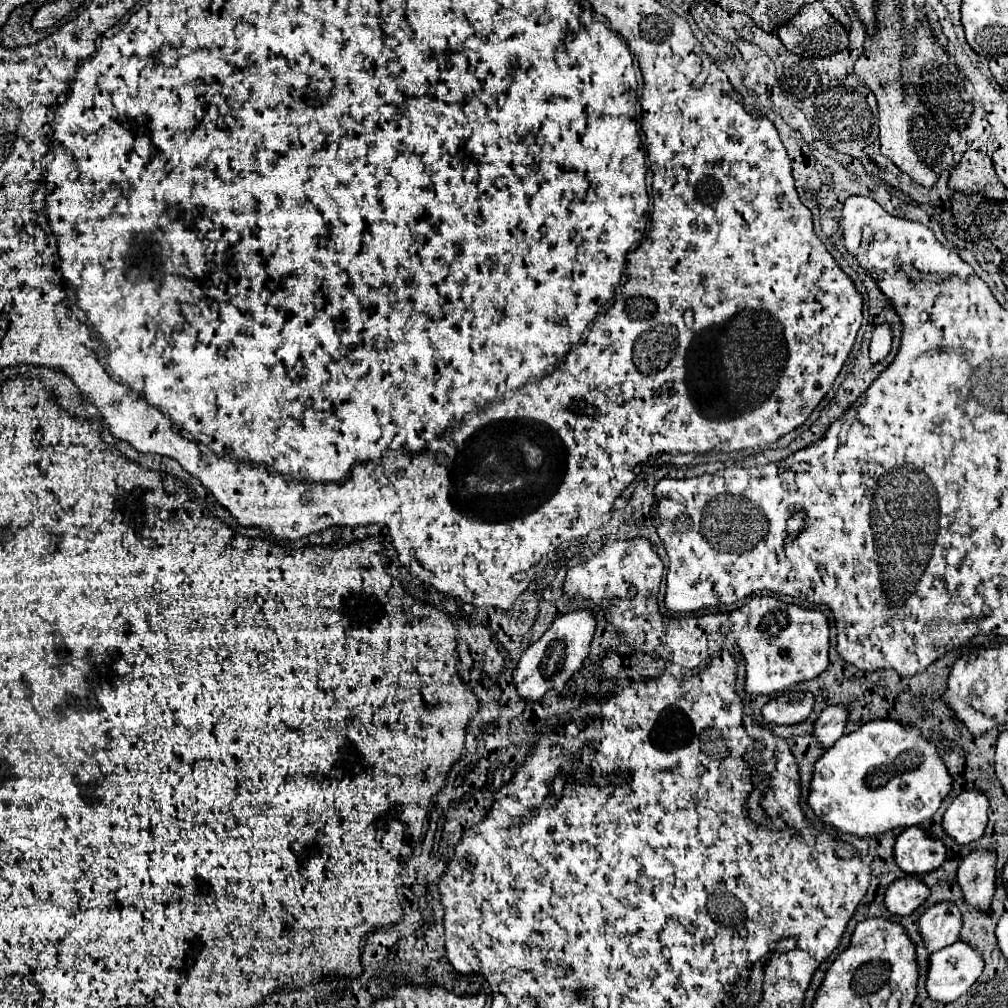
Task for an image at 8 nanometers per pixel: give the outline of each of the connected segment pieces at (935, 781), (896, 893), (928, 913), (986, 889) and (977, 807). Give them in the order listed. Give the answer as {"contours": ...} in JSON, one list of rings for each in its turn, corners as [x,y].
{"contours":[[[[867,721],[857,731],[843,735],[815,763],[807,805],[825,825],[855,837],[877,837],[891,829],[907,829],[929,821],[951,789],[951,775],[939,759],[935,745],[927,743],[915,729],[897,725],[895,721]]],[[[905,877],[893,881],[885,889],[885,907],[893,915],[911,915],[923,901],[927,899],[929,891],[923,883],[919,883],[919,877]]],[[[937,903],[925,909],[919,919],[919,933],[929,953],[935,953],[957,941],[961,913],[951,903]]],[[[971,851],[957,869],[957,885],[967,905],[987,911],[995,893],[995,851]]],[[[965,789],[947,807],[941,827],[957,845],[979,841],[987,827],[987,807],[987,797],[981,791]]]]}

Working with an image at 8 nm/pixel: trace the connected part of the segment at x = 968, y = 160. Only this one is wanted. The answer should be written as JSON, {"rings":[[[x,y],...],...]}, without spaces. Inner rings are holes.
{"rings":[[[971,149],[961,157],[959,165],[951,171],[949,185],[951,189],[963,195],[979,193],[991,199],[1003,199],[1003,191],[1005,191],[1003,183],[995,173],[991,157]]]}

